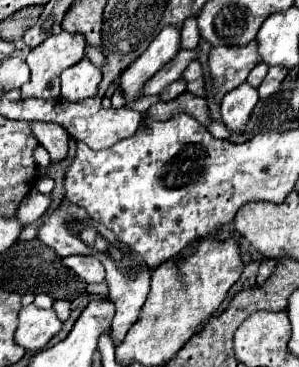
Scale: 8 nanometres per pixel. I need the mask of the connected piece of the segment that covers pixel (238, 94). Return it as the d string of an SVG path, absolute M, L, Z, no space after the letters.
M243 81L237 89L229 91L221 101L223 123L229 131L241 131L249 121L249 115L259 101L259 93L247 81Z

